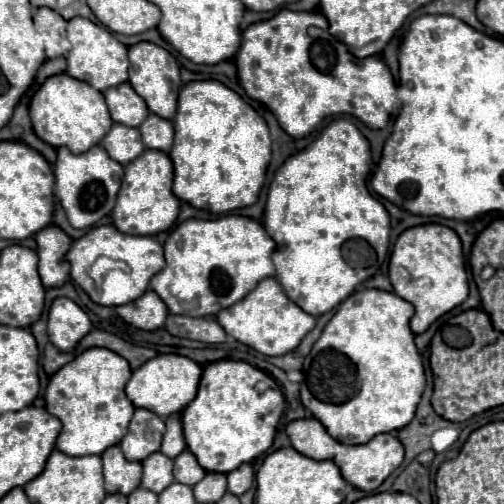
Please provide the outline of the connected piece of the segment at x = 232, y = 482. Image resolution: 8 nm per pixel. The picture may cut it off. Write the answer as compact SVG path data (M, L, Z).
M242 464L226 476L228 476L228 492L234 496L242 496L254 484L254 470L250 464Z

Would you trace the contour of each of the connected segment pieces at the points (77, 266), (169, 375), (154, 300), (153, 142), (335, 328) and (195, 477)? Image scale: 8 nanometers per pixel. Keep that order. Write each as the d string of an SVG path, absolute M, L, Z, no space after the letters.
M98 226L98 228L92 228L80 240L74 240L72 242L72 248L68 252L68 262L72 266L72 280L80 288L84 288L88 292L88 296L92 298L92 302L96 302L100 306L112 306L112 300L104 302L102 296L98 292L94 292L96 290L96 284L88 276L88 270L90 270L90 266L94 264L94 260L98 256L110 256L112 260L124 260L130 266L130 274L136 274L136 278L140 276L140 280L144 284L150 282L150 278L154 274L158 274L158 270L162 270L166 266L166 262L164 262L164 250L162 250L162 246L152 236L128 236L128 234L118 232L114 226Z
M158 354L132 372L132 378L126 384L126 396L136 408L146 408L160 418L168 418L170 414L180 414L194 400L200 376L202 366L194 360L178 354Z
M148 290L146 294L142 294L138 300L130 304L118 306L116 312L126 324L140 330L158 330L164 326L168 316L166 304L152 290Z
M150 114L138 130L142 134L142 142L146 148L162 150L166 154L170 152L170 146L174 140L174 126L170 120L164 120L156 114Z
M366 288L356 290L346 298L332 320L326 324L322 336L304 358L304 382L300 384L300 400L312 416L322 422L328 434L342 444L366 444L376 434L400 430L414 418L416 406L426 386L422 358L414 344L414 334L408 326L414 314L410 302L392 292Z
M184 450L184 452L174 460L174 480L176 480L176 482L194 486L194 484L198 484L204 476L206 476L204 468L198 464L198 460L194 458L194 454L190 454L188 450Z

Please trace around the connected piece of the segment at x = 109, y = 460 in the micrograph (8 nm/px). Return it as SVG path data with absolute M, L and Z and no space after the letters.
M112 446L102 454L104 462L104 488L108 494L128 496L140 486L142 464L124 458L120 446Z

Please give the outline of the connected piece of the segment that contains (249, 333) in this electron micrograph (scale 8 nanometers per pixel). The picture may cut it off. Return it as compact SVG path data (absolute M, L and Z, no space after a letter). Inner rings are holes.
M264 278L246 298L226 310L220 310L216 320L226 330L226 334L264 356L284 356L292 352L316 324L314 316L306 314L298 304L286 298L276 278Z

